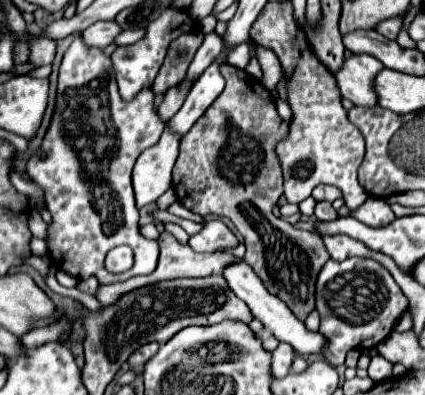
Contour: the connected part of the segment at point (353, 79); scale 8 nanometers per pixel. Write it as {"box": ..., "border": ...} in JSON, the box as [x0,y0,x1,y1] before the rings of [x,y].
{"box":[335,54,383,106],"border":[[[353,54],[345,58],[341,68],[335,72],[343,98],[349,98],[355,106],[375,106],[377,96],[373,90],[373,80],[379,70],[383,70],[383,64],[373,60],[373,56]]]}

